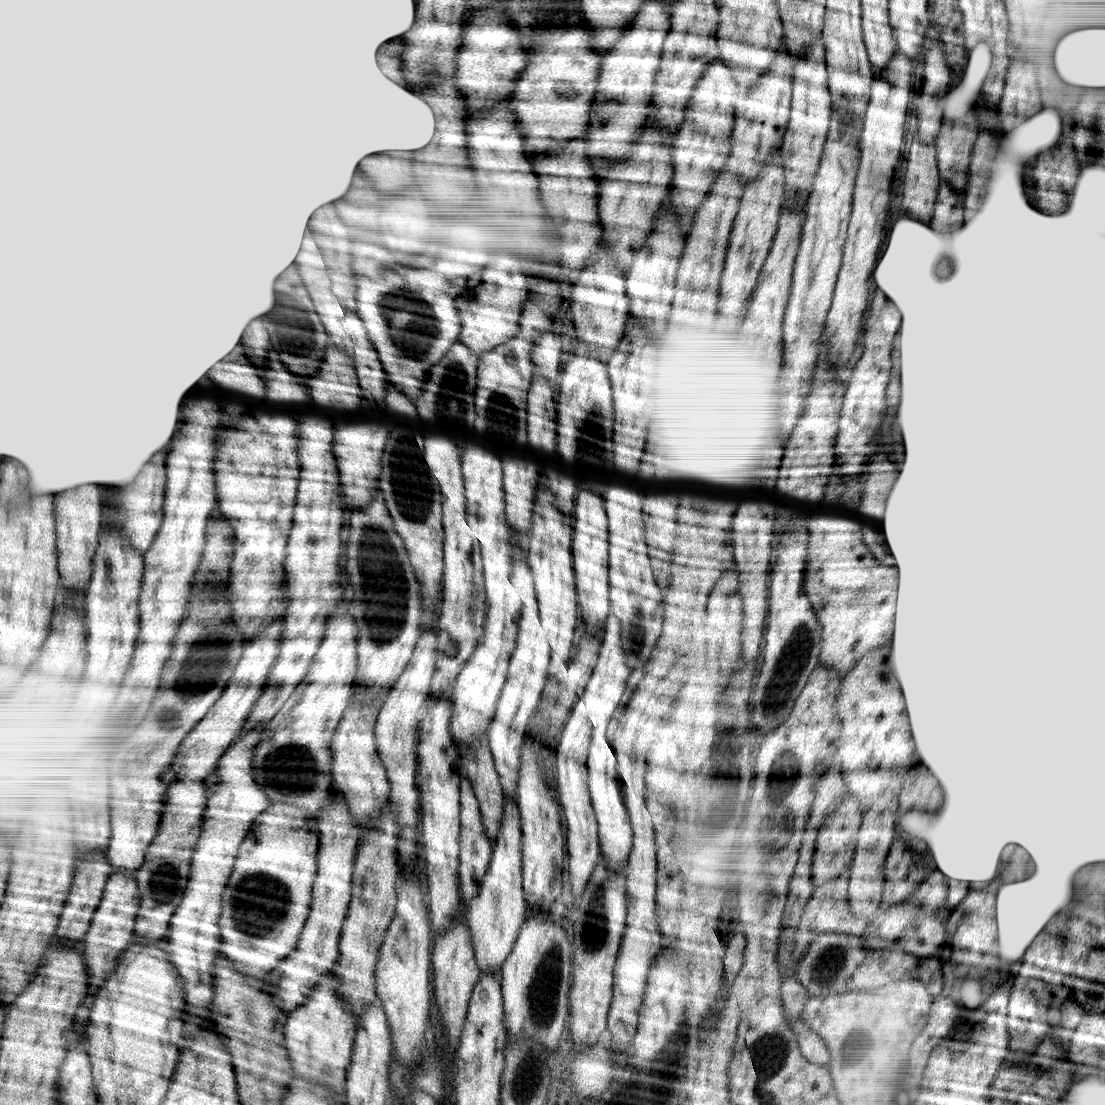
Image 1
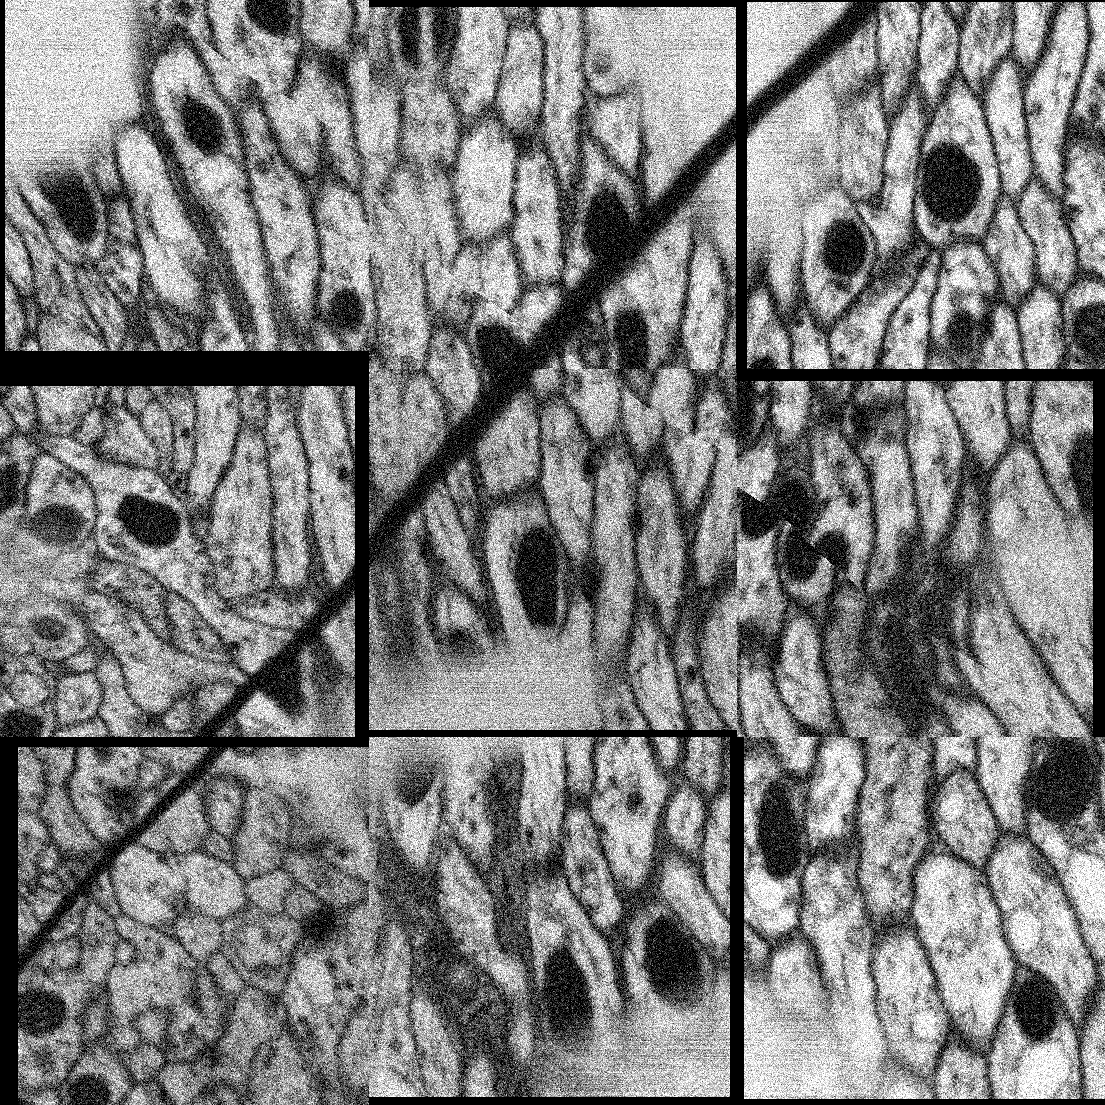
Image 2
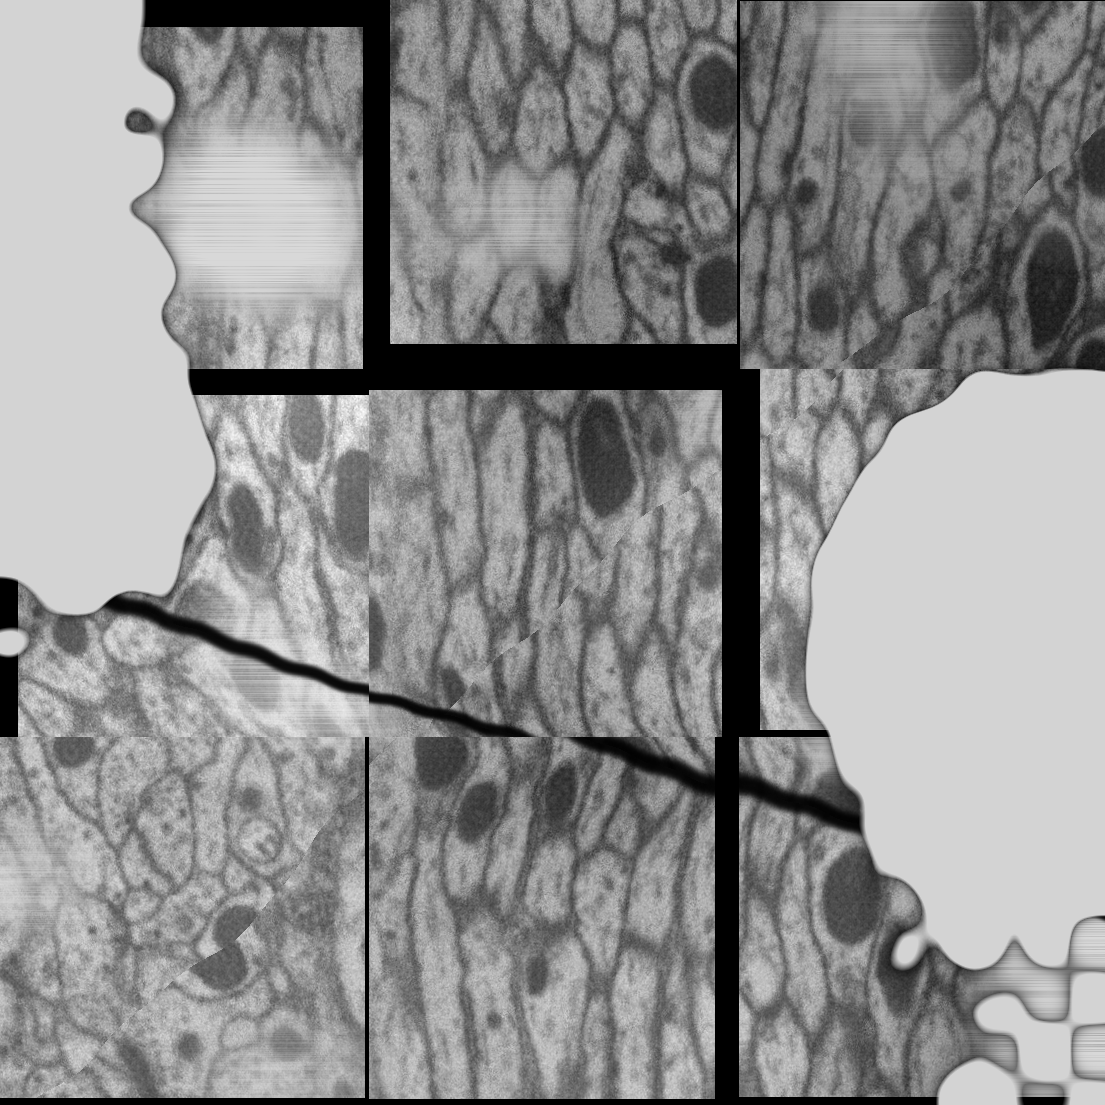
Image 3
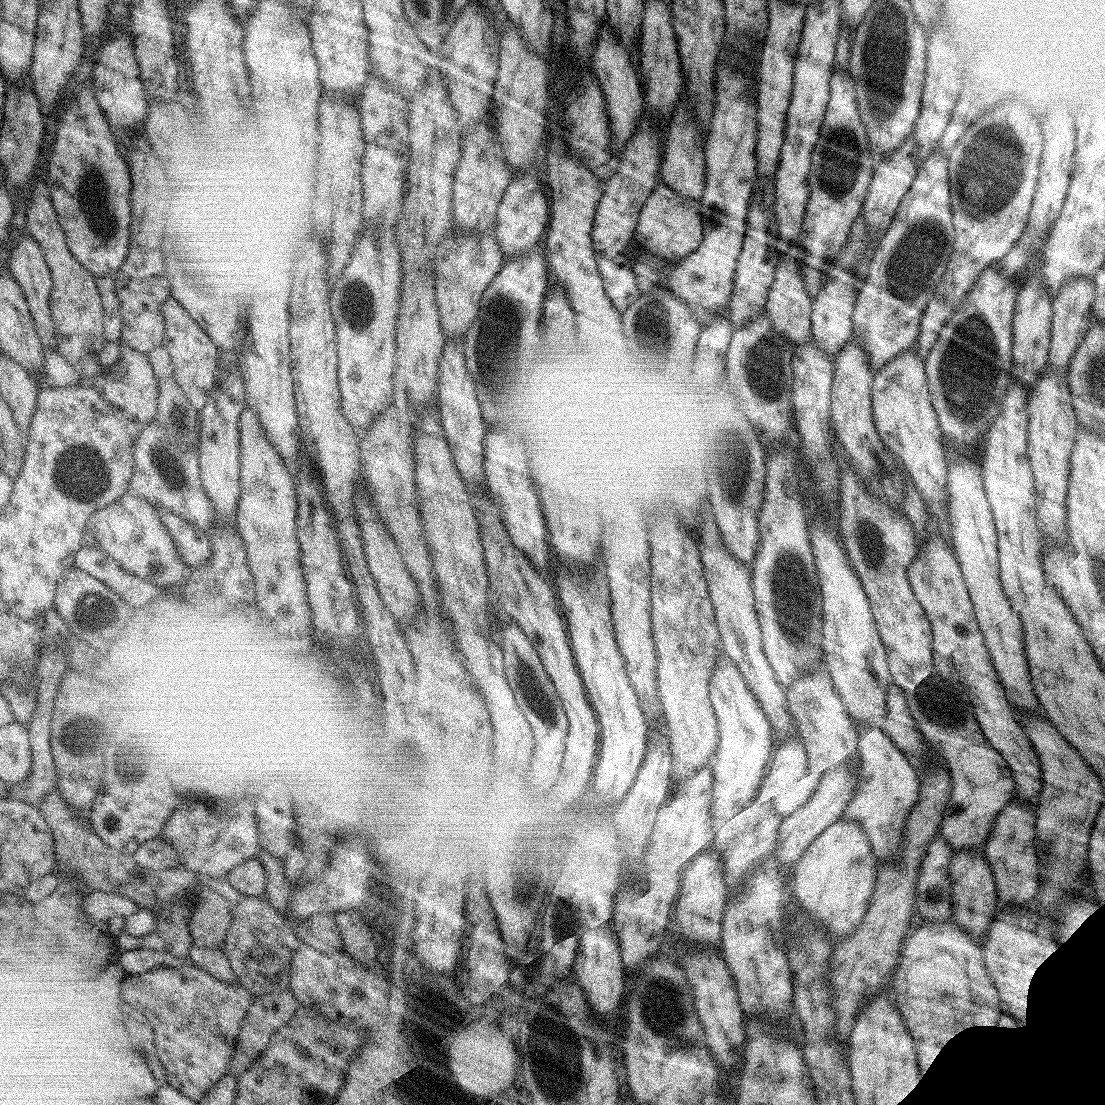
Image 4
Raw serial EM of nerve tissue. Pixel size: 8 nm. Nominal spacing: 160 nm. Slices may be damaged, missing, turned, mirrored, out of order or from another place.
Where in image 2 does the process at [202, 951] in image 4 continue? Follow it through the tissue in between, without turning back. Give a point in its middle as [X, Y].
[229, 983]

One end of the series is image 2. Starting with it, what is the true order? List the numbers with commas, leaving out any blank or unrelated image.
2, 4, 1, 3

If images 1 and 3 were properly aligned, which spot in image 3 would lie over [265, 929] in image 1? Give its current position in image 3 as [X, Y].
[846, 913]

